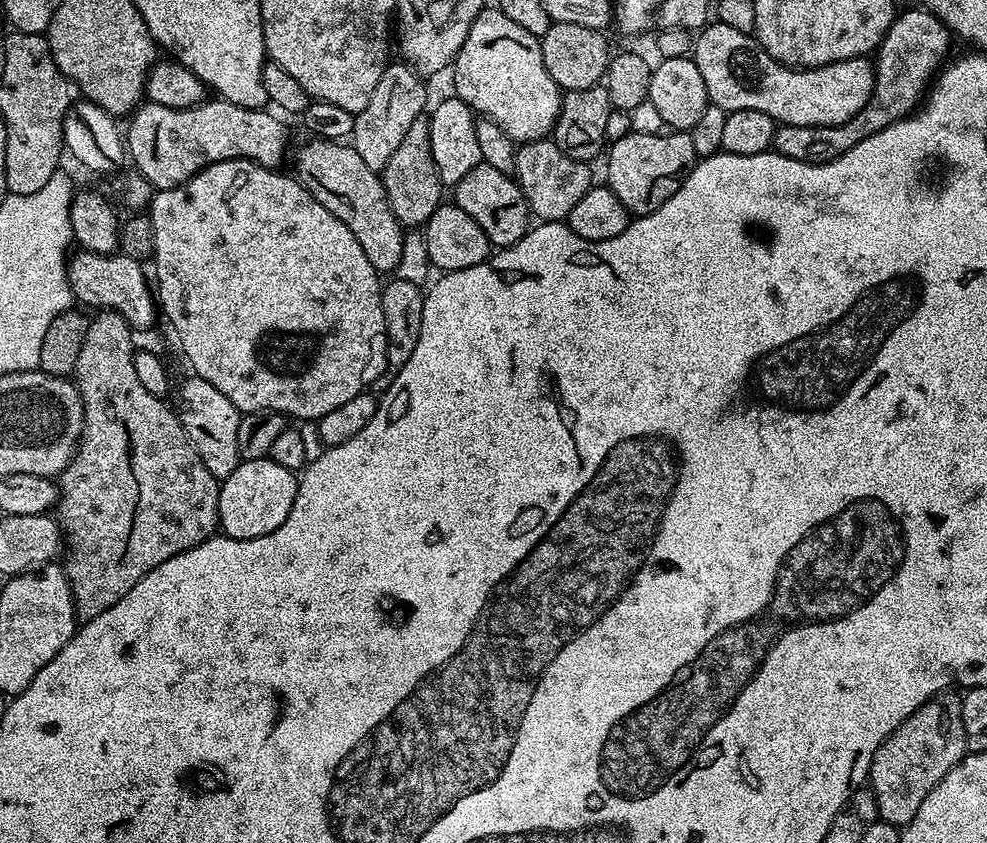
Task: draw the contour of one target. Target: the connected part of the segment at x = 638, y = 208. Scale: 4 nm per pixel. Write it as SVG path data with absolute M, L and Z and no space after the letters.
M668 130L665 133L665 136L659 136L656 132L628 132L616 141L613 139L607 149L607 187L618 194L618 202L622 202L633 217L658 210L666 198L676 193L680 181L690 174L697 162L694 142L687 131Z

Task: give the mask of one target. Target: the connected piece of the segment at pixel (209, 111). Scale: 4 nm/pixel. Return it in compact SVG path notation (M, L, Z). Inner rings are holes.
M208 98L192 108L171 108L144 102L131 113L126 128L126 152L136 163L135 171L148 181L153 189L173 188L184 184L206 166L223 160L253 160L267 168L279 169L288 148L288 132L280 125L279 115L271 116L268 110L243 108L229 100Z

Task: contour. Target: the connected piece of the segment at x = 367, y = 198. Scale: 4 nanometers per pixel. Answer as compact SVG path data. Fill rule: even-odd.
M308 138L296 152L294 175L315 200L322 202L322 206L326 206L326 210L330 210L330 214L334 214L334 218L341 220L346 230L350 230L350 234L358 238L358 246L362 246L370 266L374 266L381 274L393 273L398 268L399 259L402 258L405 229L390 210L381 173L370 170L370 166L366 166L362 157L352 149L351 143Z

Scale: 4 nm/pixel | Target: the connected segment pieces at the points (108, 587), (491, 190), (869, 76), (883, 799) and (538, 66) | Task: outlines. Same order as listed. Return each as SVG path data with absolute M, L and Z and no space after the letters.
M97 311L89 319L74 373L74 383L84 403L84 432L80 435L80 447L76 449L76 455L68 463L66 470L61 472L58 477L58 503L54 509L54 516L60 525L62 540L66 545L66 555L63 557L62 567L72 587L72 599L76 601L76 615L81 621L93 620L98 618L98 614L102 614L102 610L110 610L110 606L114 606L114 602L118 602L118 598L130 594L130 590L134 590L136 583L142 578L146 578L146 574L150 574L150 570L154 570L154 566L162 566L162 562L166 562L166 558L174 558L174 554L182 554L186 550L206 542L210 537L217 535L220 528L218 498L220 497L221 481L216 480L214 474L210 474L210 470L206 470L202 458L198 458L181 417L177 413L175 416L164 405L166 403L163 399L150 394L141 382L138 382L137 371L134 370L135 351L134 346L132 346L132 336L134 336L133 329L129 328L126 321L117 312Z
M480 163L462 178L454 186L454 203L459 208L466 210L474 222L478 222L478 227L482 229L482 234L486 234L489 245L497 249L509 248L511 244L517 244L529 230L530 213L528 203L522 194L519 184L509 173L502 170L494 170L494 166Z
M719 22L709 23L708 27L700 29L694 40L694 59L702 73L702 82L706 82L706 94L711 103L727 113L734 110L762 110L762 114L770 114L777 125L838 126L858 114L858 110L862 110L862 106L870 102L870 94L876 81L874 64L868 56L830 62L817 68L791 68L766 54L755 35L739 32Z
M955 691L931 696L910 718L906 718L878 746L868 772L870 790L876 799L876 815L888 824L903 826L918 814L922 798L958 766L968 752L966 730L962 726L961 697Z
M488 6L474 18L470 26L470 34L466 34L466 42L462 42L462 50L454 61L456 68L455 95L460 97L472 107L472 111L479 114L485 120L498 122L506 134L517 142L545 139L556 125L556 119L560 113L562 89L556 85L554 78L546 74L546 62L542 62L542 50L540 49L540 37L522 30L506 14L502 14L499 7Z

